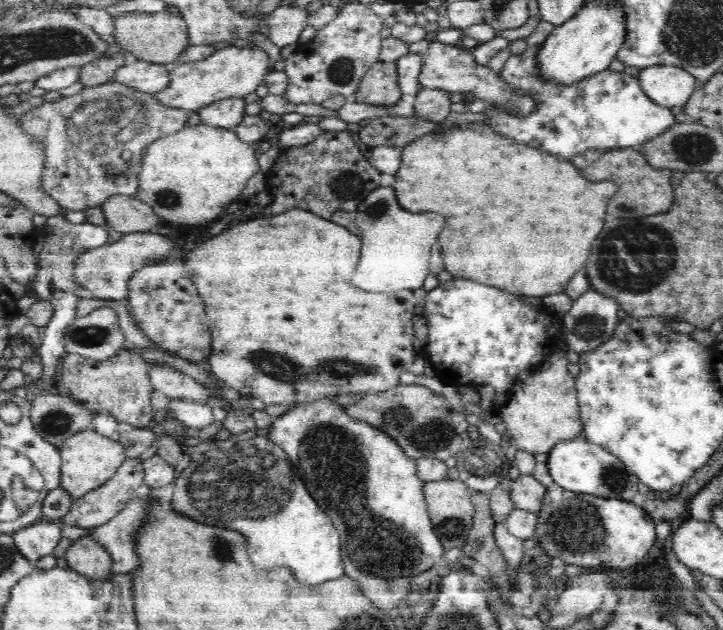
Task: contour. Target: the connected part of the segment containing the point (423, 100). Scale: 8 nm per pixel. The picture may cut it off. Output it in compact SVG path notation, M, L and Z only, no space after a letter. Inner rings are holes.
M421 88L415 94L413 115L426 122L442 123L450 114L450 92L440 88Z

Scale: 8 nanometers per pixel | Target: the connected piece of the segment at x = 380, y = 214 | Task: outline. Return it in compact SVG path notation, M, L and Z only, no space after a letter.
M388 186L370 192L355 212L355 224L362 238L362 258L354 272L354 286L368 292L396 292L396 290L416 290L424 286L426 276L430 274L430 252L436 242L444 218L436 212L414 214L400 208L395 192Z

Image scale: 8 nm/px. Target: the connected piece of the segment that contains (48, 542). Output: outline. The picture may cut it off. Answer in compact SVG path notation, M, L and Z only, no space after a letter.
M36 521L12 535L20 553L31 563L36 563L42 556L52 555L62 538L62 527L58 522Z

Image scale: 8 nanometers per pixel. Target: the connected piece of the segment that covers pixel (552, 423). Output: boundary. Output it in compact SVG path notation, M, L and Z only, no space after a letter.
M555 350L547 357L550 368L515 383L507 401L498 409L502 422L506 424L509 442L516 448L534 454L548 453L554 445L572 440L583 431L575 378L568 373L567 351Z

